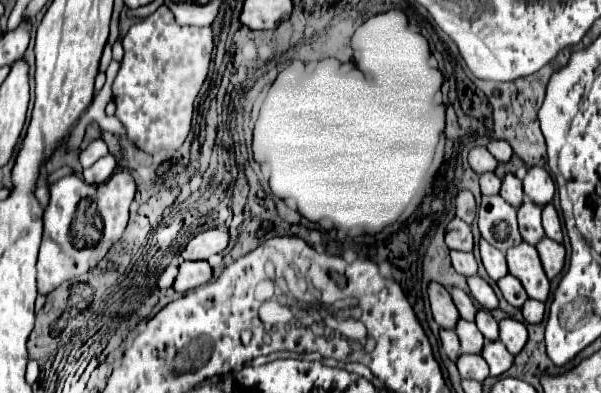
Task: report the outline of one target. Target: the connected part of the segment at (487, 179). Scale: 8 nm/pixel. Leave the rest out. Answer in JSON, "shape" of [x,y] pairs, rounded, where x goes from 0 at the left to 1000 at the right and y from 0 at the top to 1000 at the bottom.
{"shape":[[[800,443],[797,448],[800,463],[800,489],[804,499],[827,499],[834,489],[834,458],[827,453],[827,443]]]}

